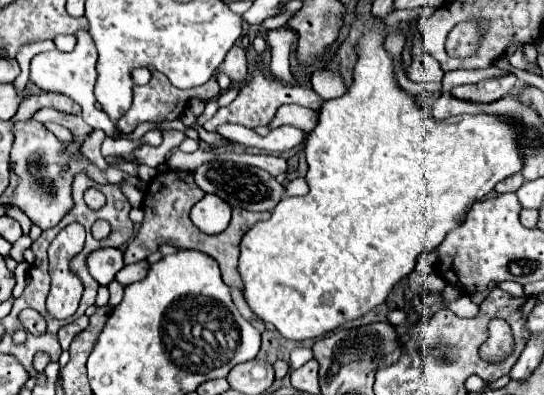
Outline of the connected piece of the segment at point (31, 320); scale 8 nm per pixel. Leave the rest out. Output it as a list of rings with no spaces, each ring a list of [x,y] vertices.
[[[24,309],[19,314],[21,324],[33,335],[39,336],[46,332],[46,322],[44,318],[33,309]]]

